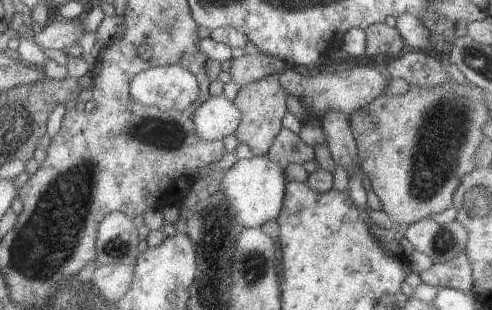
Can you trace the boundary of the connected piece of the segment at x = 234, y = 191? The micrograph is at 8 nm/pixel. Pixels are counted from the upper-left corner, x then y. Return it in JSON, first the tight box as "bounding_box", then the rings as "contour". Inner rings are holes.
{"bounding_box":[219,154,289,228],"contour":[[[268,154],[254,155],[251,159],[238,159],[219,184],[219,190],[224,191],[228,197],[228,207],[234,219],[245,228],[260,228],[264,223],[278,219],[286,199],[286,185],[289,183],[286,173],[286,168],[270,159]]]}

